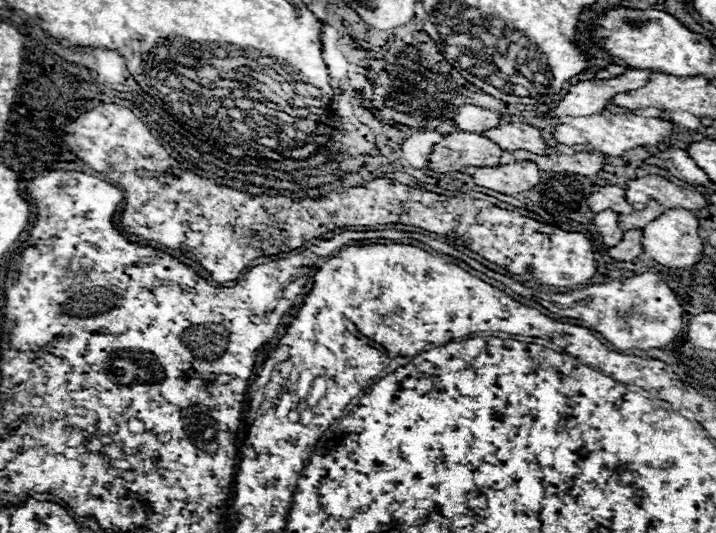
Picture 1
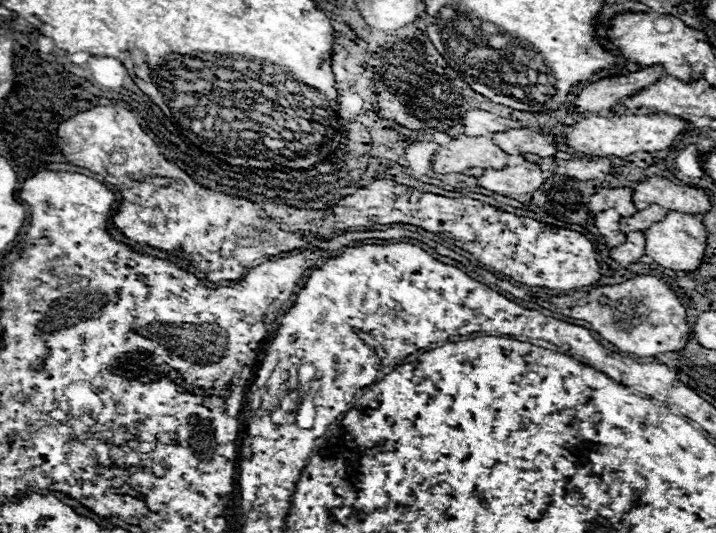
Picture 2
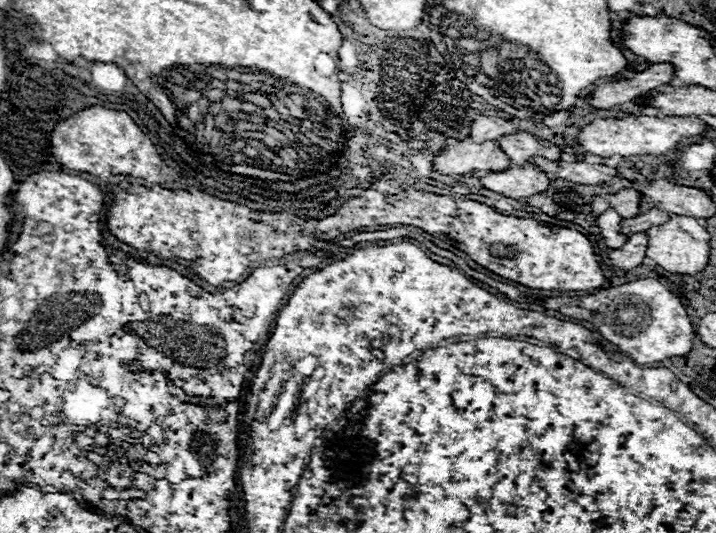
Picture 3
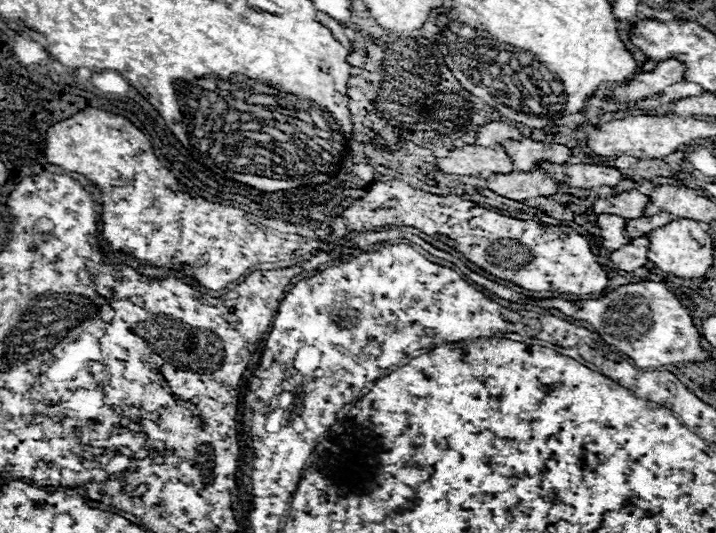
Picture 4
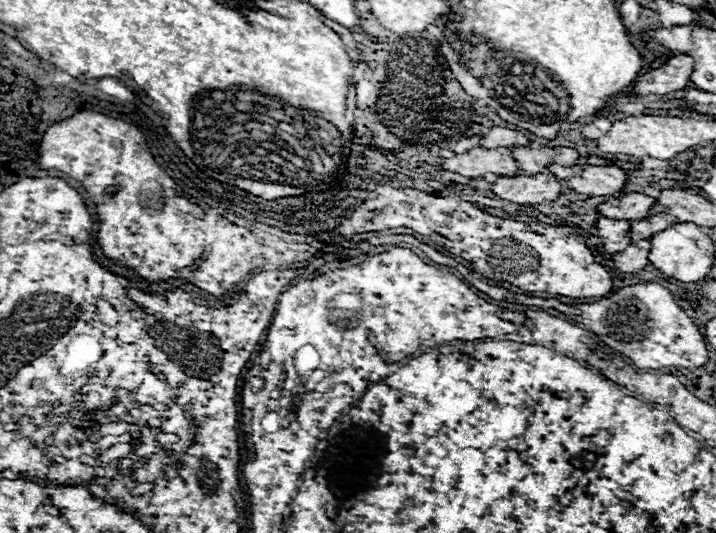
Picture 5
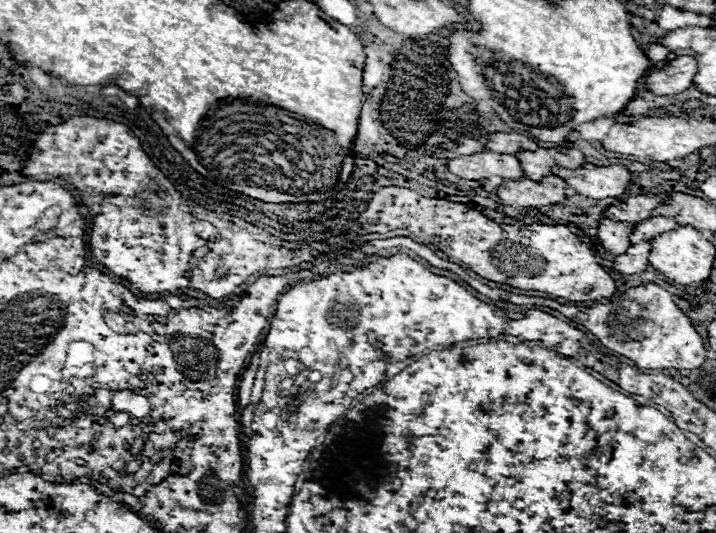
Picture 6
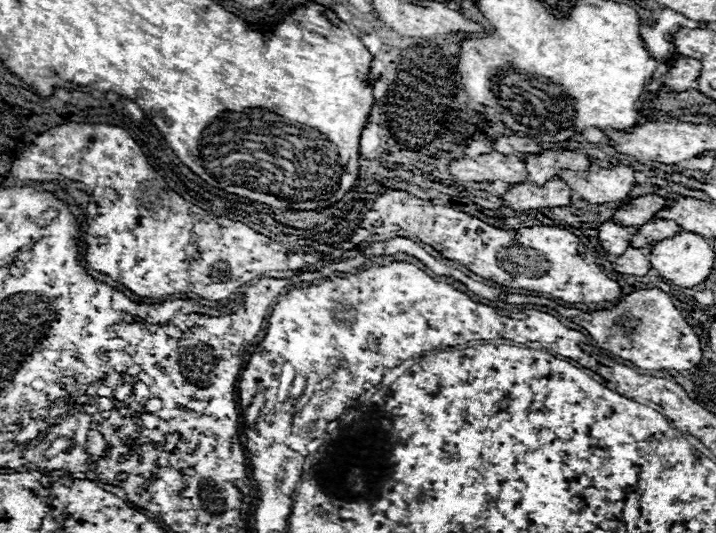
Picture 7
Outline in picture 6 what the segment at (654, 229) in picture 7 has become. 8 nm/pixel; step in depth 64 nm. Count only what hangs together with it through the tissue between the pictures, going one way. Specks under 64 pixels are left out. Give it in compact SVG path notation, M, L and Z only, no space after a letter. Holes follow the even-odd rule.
M654 216L654 218L648 218L640 224L636 224L632 236L630 236L630 242L632 244L638 244L638 242L650 242L652 238L664 234L664 232L670 232L670 230L676 230L676 222L674 218L666 218L666 216Z

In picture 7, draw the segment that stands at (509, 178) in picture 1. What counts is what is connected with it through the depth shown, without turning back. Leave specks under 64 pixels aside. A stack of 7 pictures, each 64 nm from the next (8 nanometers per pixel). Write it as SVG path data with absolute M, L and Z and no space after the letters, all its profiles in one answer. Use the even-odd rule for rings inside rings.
M554 178L546 182L546 186L534 186L530 182L510 186L504 194L504 206L512 210L540 210L540 208L564 208L572 202L572 190L564 180Z

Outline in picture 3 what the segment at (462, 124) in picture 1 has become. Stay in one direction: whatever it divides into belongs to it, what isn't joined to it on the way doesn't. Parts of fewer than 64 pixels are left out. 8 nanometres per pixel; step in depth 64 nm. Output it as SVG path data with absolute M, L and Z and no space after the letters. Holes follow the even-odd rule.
M478 116L470 126L470 138L474 142L488 142L504 134L516 134L516 132L518 130L508 120L492 118L492 116Z

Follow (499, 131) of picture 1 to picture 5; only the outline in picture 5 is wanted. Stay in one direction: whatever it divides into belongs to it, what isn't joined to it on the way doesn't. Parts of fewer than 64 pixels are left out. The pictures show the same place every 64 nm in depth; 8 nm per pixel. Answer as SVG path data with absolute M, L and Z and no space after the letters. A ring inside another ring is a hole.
M524 146L524 148L510 148L514 160L518 162L518 168L524 176L534 176L540 172L548 172L546 168L550 164L562 164L562 166L574 166L580 160L580 154L574 148L556 146L556 148L544 148L544 146Z

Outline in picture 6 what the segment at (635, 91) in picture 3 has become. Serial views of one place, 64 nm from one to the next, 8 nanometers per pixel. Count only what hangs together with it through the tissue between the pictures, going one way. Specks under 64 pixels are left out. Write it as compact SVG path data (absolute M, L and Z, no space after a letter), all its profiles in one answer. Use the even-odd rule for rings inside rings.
M678 56L674 58L668 68L654 70L646 76L646 88L654 94L666 96L666 94L678 94L692 86L694 74L698 74L698 62L690 56Z

